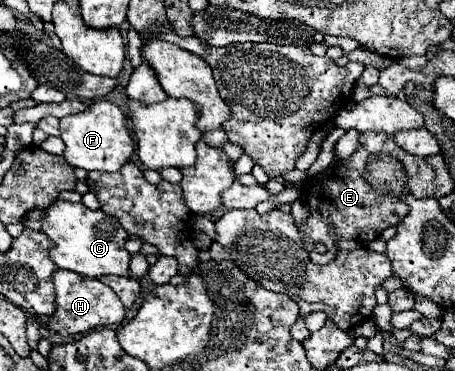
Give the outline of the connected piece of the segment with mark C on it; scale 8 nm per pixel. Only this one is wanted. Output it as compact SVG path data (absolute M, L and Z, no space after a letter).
M57 200L47 208L41 230L55 244L51 248L51 260L59 268L73 270L87 278L97 278L97 280L109 274L131 278L131 268L129 268L131 254L125 250L127 232L123 230L119 220L105 214L103 210L89 210L83 204Z

